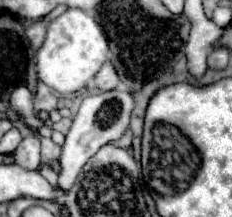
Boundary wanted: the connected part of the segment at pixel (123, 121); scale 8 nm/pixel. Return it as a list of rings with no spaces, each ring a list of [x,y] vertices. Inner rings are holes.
[[[112,89],[112,91],[104,91],[98,95],[90,95],[82,99],[82,105],[78,109],[78,113],[72,119],[72,127],[66,135],[66,143],[62,147],[60,153],[60,163],[62,163],[62,171],[60,171],[60,179],[58,185],[62,189],[70,189],[70,185],[74,183],[76,175],[80,173],[80,169],[84,167],[84,163],[102,147],[108,145],[112,141],[118,141],[124,131],[130,125],[130,115],[134,109],[134,99],[130,95],[130,91],[124,89]]]

